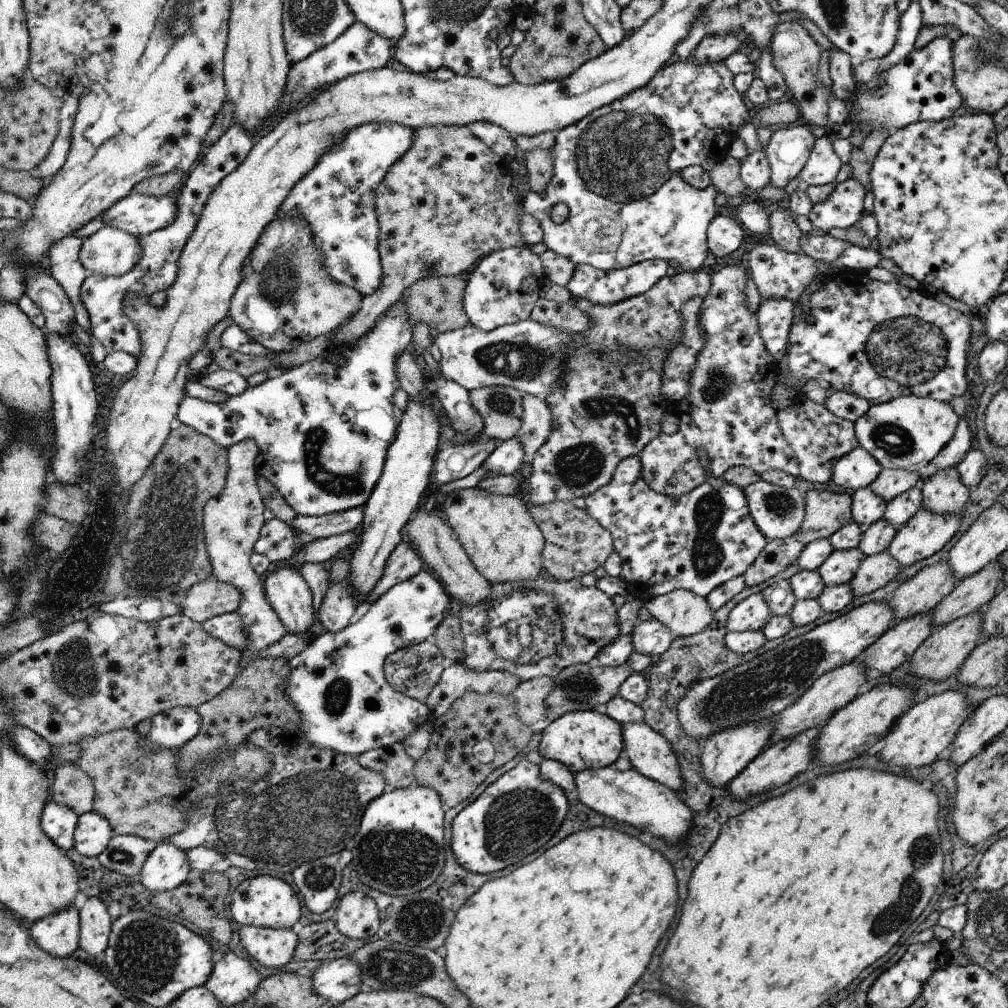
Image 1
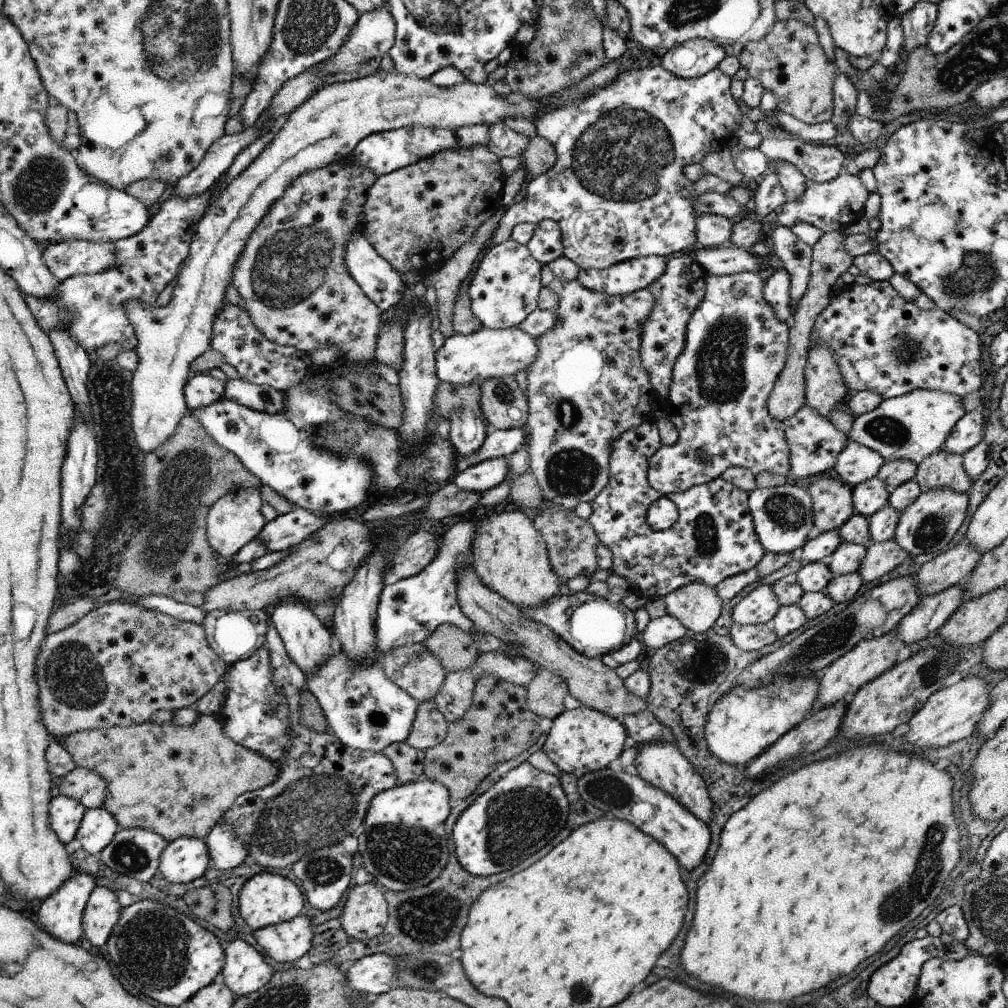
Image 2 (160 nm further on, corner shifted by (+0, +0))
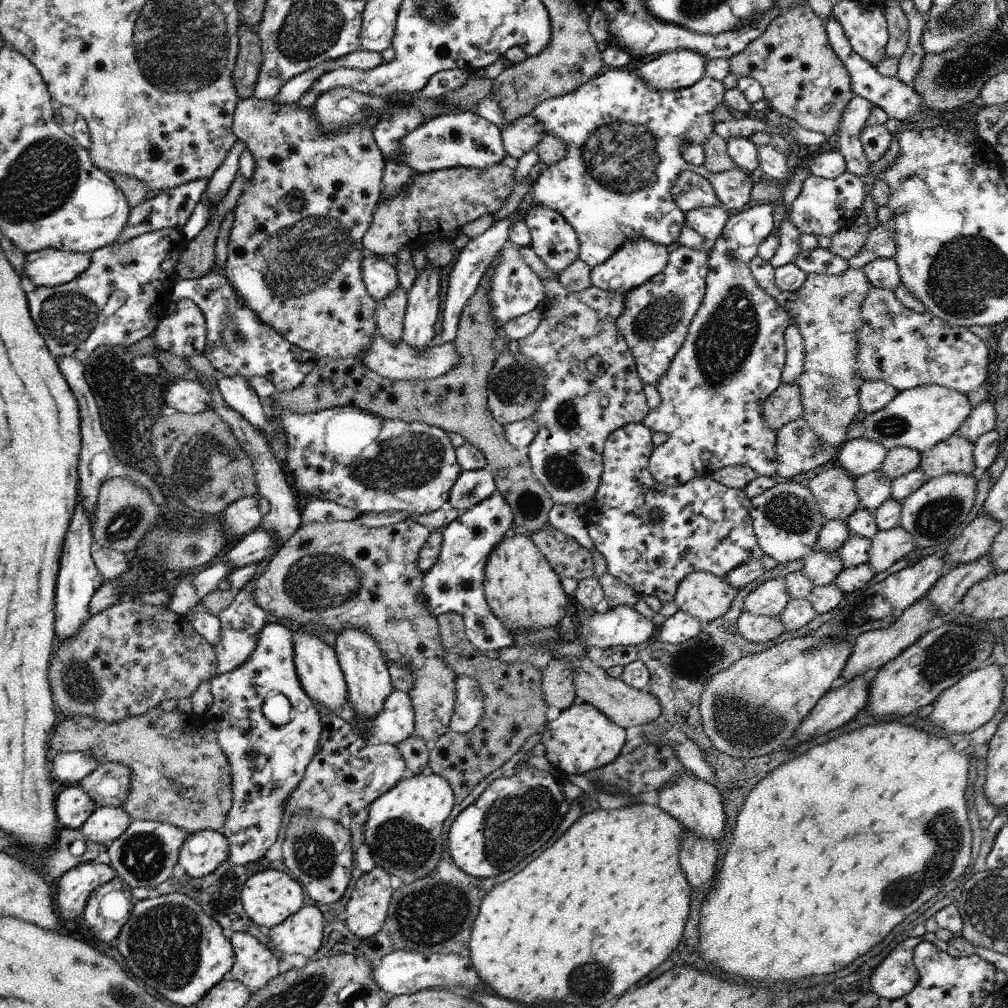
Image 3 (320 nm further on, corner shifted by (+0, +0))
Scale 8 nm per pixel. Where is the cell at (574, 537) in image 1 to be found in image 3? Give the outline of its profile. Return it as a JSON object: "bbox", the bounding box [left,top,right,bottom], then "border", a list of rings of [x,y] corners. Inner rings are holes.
{"bbox":[530,525,594,581],"border":[[[548,525],[530,534],[530,537],[561,578],[581,581],[594,577],[592,555],[577,540]]]}

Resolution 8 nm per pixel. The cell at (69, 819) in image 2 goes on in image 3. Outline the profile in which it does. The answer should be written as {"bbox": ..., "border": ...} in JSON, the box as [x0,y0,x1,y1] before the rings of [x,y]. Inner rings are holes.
{"bbox":[56,786,96,829],"border":[[[70,786],[56,798],[56,814],[60,824],[81,829],[96,810],[92,797],[80,786]]]}

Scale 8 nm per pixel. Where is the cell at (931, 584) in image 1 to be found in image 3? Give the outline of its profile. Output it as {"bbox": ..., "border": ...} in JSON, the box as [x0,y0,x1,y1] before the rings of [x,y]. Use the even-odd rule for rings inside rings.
{"bbox":[944,515,1003,570],"border":[[[978,515],[963,527],[962,534],[944,547],[946,570],[958,563],[969,563],[989,554],[996,535],[1003,527],[992,517]]]}

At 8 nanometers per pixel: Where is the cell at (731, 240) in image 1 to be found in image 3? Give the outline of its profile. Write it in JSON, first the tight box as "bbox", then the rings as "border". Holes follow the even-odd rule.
{"bbox":[685,205,731,243],"border":[[[722,205],[698,207],[685,212],[685,225],[713,243],[721,236],[722,229],[731,214]]]}

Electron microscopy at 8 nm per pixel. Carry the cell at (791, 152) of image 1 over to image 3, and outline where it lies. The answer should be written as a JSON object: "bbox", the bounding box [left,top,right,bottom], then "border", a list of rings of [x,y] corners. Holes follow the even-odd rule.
{"bbox":[643,203,791,486],"border":[[[772,203],[758,204],[732,213],[721,236],[712,243],[706,294],[692,319],[686,340],[668,370],[655,384],[661,403],[650,409],[643,420],[653,433],[667,436],[649,458],[649,471],[658,483],[680,486],[694,477],[712,475],[715,470],[740,465],[750,466],[760,476],[776,475],[777,431],[765,425],[762,413],[765,400],[781,385],[785,363],[784,335],[791,322],[789,314],[756,282],[750,268],[760,244],[774,228],[773,207]]]}

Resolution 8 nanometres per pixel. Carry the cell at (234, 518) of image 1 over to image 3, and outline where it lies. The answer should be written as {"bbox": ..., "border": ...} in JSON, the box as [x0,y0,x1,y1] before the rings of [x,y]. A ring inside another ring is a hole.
{"bbox":[220,496,260,540],"border":[[[255,496],[239,498],[231,502],[220,518],[228,540],[233,536],[246,534],[250,530],[254,532],[258,530],[258,520],[260,520],[258,500]]]}

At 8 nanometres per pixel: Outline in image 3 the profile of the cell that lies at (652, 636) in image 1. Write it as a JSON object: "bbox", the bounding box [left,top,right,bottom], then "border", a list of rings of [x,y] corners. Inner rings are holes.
{"bbox":[655,611,703,644],"border":[[[677,611],[673,616],[664,620],[656,630],[655,637],[662,643],[680,644],[690,640],[701,632],[703,623],[684,611]]]}

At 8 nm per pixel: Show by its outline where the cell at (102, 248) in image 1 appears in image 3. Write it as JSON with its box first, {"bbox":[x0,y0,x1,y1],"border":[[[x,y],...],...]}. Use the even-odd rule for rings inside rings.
{"bbox":[23,249,91,287],"border":[[[44,249],[25,256],[23,274],[36,287],[53,287],[74,280],[91,263],[91,253]]]}

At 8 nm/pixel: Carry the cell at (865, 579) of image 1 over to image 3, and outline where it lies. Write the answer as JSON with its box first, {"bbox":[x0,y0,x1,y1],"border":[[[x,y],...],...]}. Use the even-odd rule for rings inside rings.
{"bbox":[867,525,914,574],"border":[[[900,525],[890,530],[879,530],[871,539],[867,563],[875,570],[875,574],[884,572],[899,558],[904,558],[914,547],[913,536]]]}

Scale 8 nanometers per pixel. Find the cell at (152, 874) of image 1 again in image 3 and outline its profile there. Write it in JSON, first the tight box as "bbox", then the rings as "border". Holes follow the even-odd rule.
{"bbox":[178,830,231,878],"border":[[[215,830],[190,833],[180,847],[178,866],[191,877],[200,878],[214,872],[229,856],[231,843]]]}

